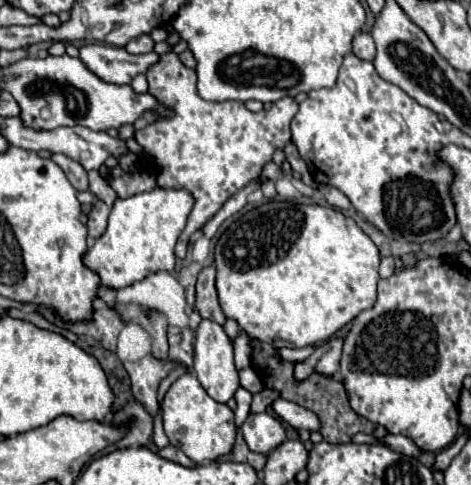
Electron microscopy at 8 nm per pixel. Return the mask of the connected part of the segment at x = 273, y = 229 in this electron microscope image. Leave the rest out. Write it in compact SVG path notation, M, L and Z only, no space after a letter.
M269 201L265 205L259 205L239 217L235 223L229 225L229 229L219 237L215 245L215 267L217 267L217 293L221 309L227 317L235 319L243 331L247 331L253 339L259 339L263 343L271 343L273 347L305 347L315 345L321 341L327 341L333 337L341 327L345 327L349 321L353 321L363 309L371 309L377 297L377 283L379 283L379 249L371 241L371 237L347 215L333 207L319 207L319 205L297 205L287 201Z

